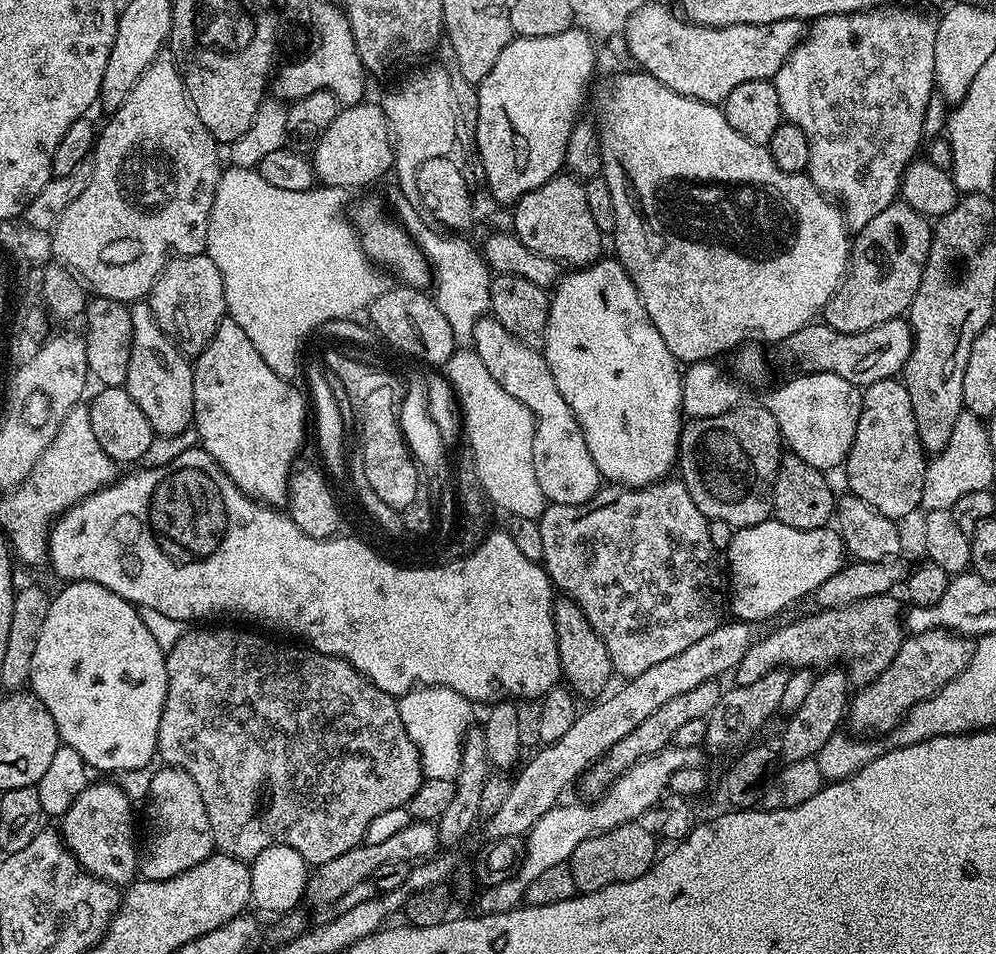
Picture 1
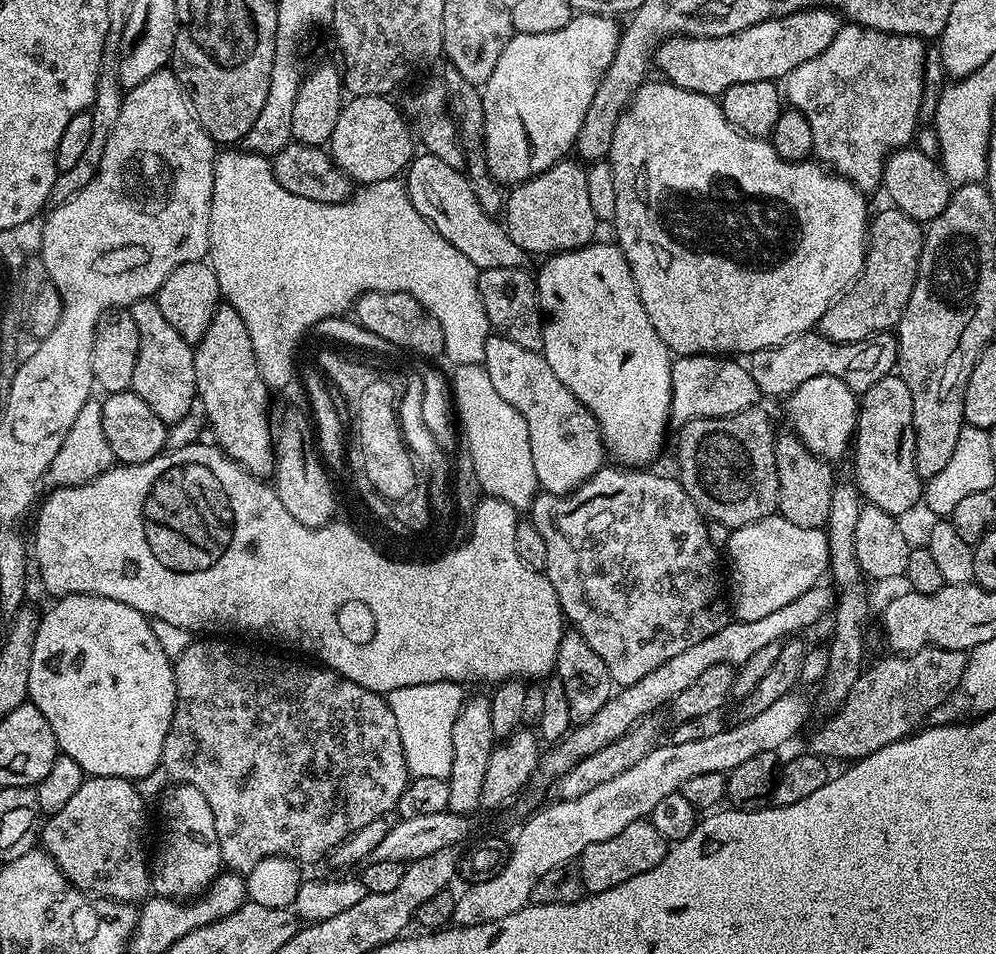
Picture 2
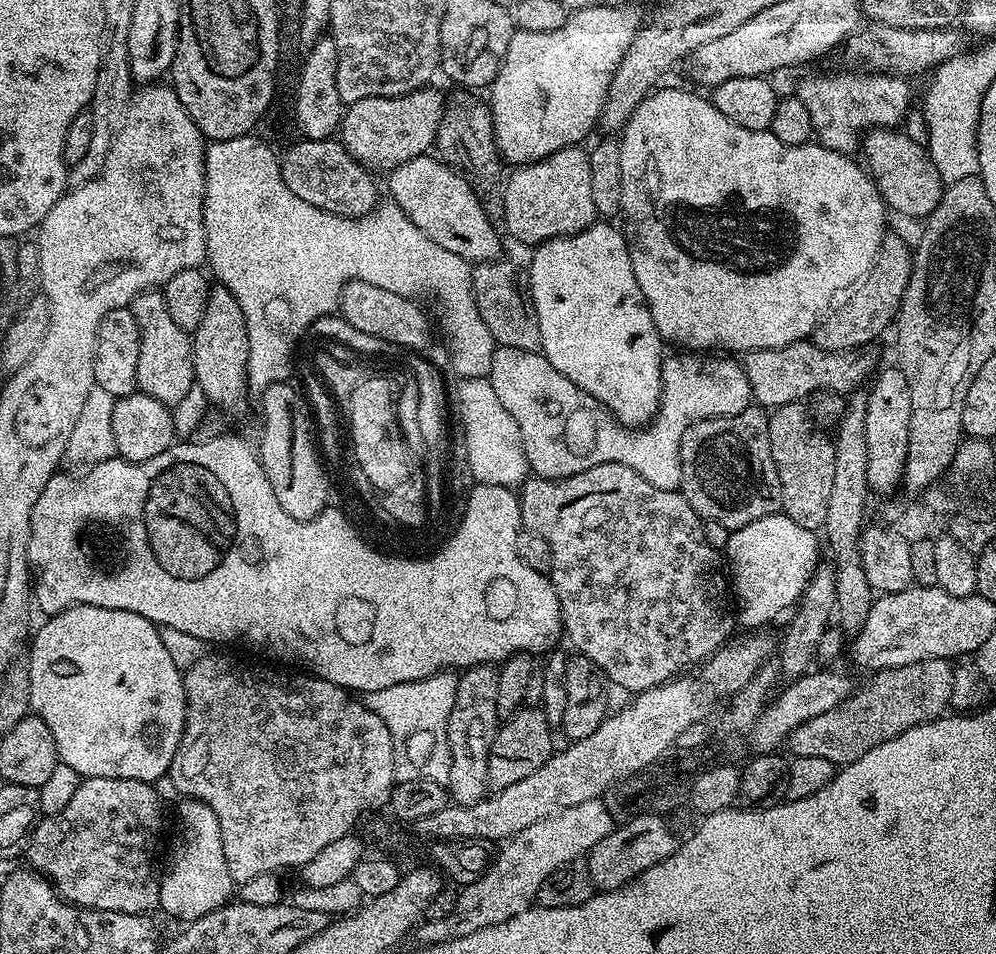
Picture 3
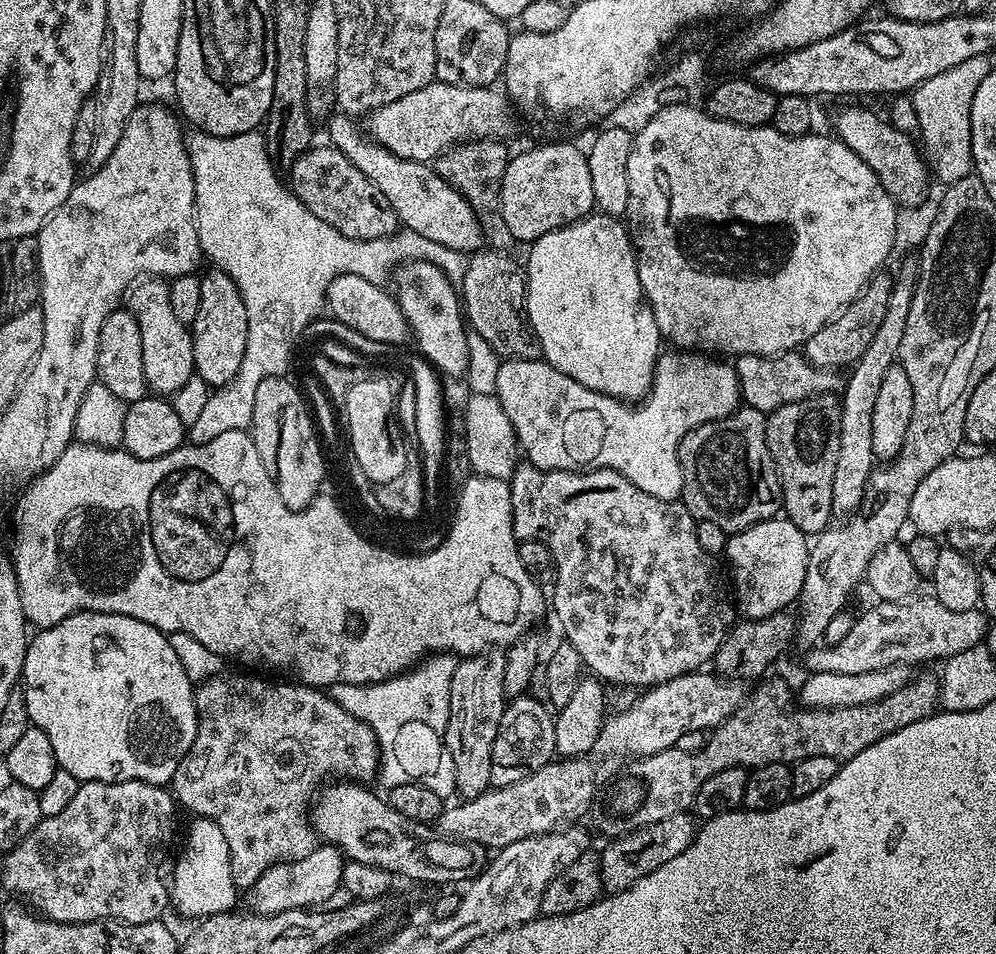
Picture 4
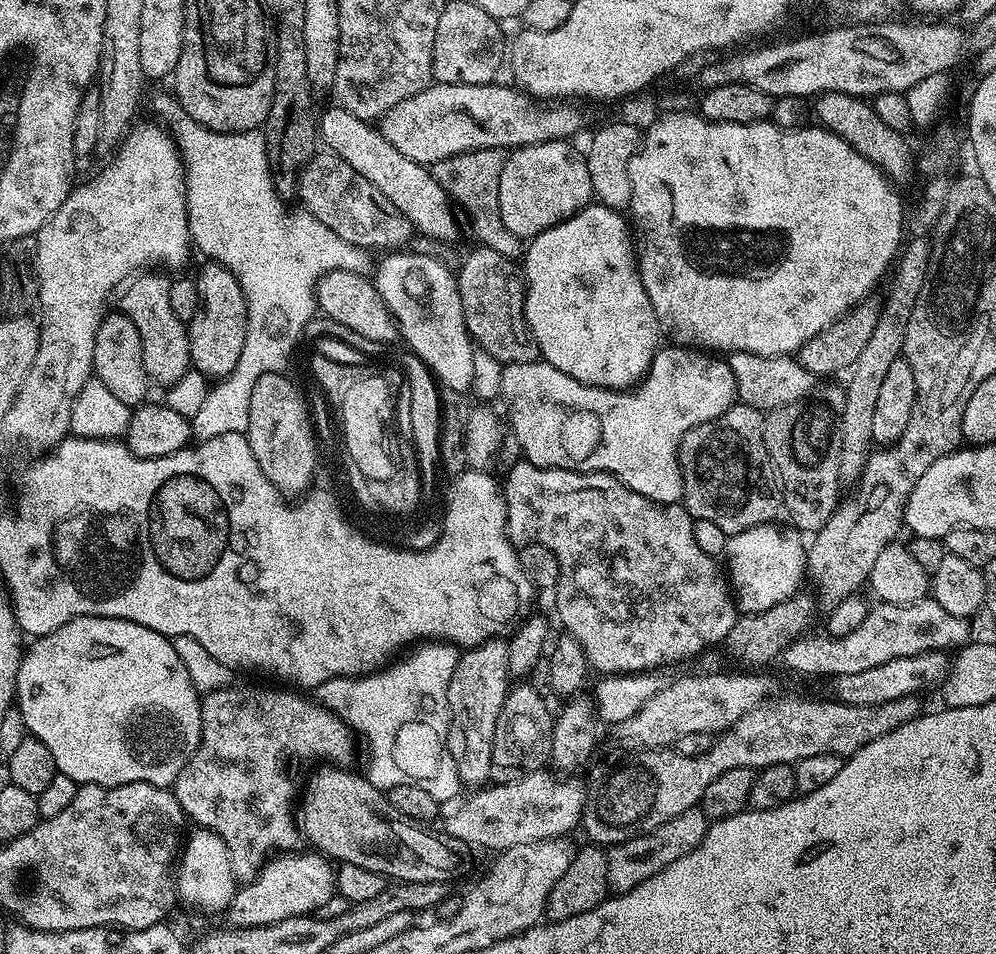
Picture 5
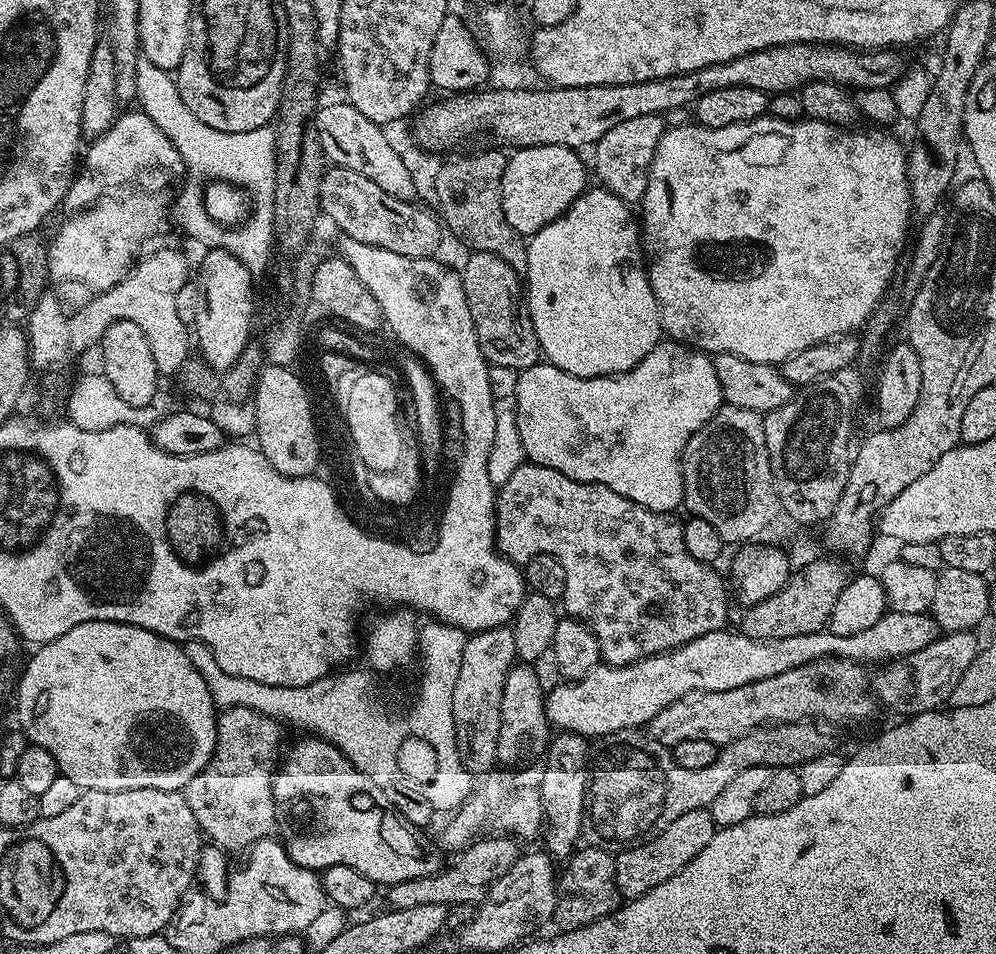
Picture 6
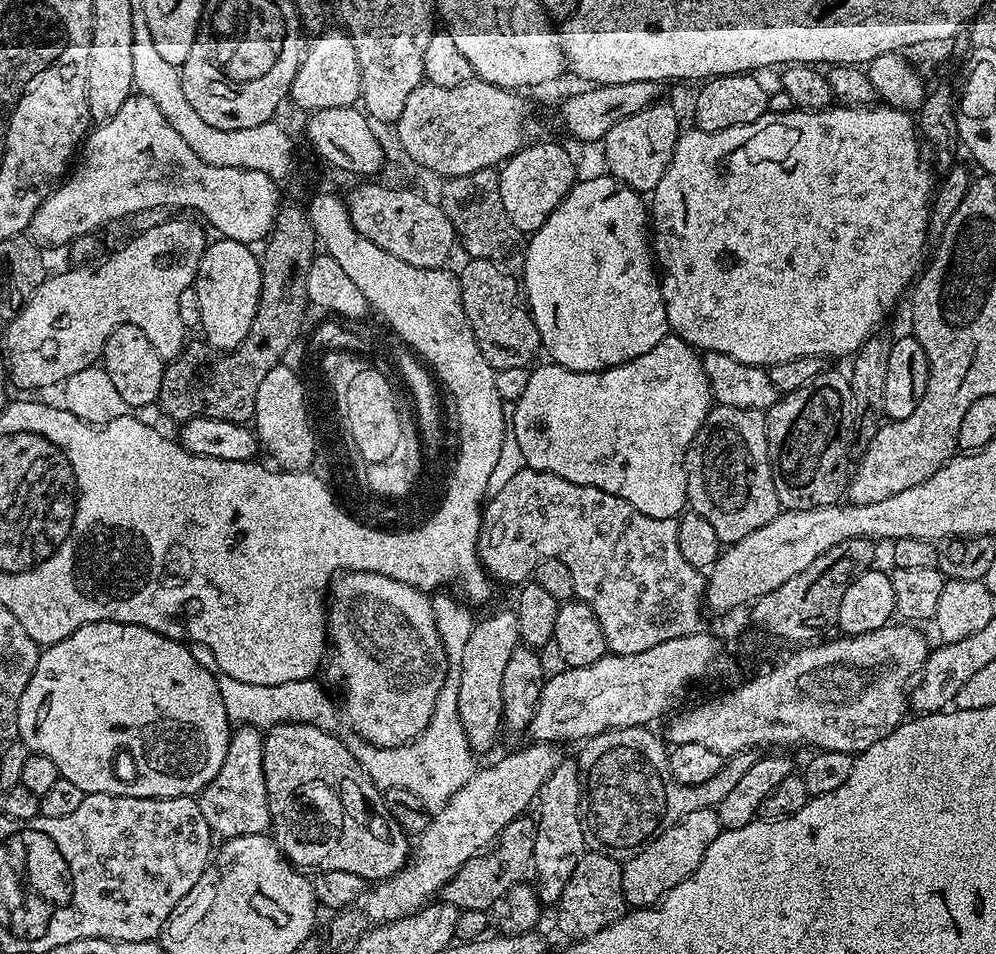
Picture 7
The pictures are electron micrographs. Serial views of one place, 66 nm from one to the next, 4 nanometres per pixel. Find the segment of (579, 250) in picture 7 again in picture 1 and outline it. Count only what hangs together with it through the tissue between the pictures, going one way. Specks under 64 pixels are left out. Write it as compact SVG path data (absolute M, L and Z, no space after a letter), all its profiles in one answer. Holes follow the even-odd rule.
M601 258L594 264L589 264L587 268L577 268L568 273L555 285L550 296L548 305L548 329L544 335L544 361L550 366L550 374L554 374L554 382L558 382L558 394L570 406L570 410L576 416L576 421L580 423L582 434L588 443L590 458L594 458L594 466L598 466L601 477L605 481L616 486L625 488L644 488L648 484L656 484L665 479L668 472L673 471L678 460L680 450L680 433L682 431L682 405L680 402L680 385L682 383L682 368L678 361L670 354L666 342L662 342L662 334L658 334L658 329L654 322L646 314L642 306L642 298L634 286L634 282L626 274L626 270L615 258Z

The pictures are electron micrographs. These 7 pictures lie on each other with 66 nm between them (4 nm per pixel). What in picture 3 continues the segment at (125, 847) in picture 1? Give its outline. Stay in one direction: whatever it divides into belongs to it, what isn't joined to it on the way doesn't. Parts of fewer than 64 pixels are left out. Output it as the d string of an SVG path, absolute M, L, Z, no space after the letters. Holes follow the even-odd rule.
M81 779L74 798L58 814L44 816L32 832L26 860L47 876L62 900L77 908L142 916L160 908L156 847L164 828L162 797L147 780Z

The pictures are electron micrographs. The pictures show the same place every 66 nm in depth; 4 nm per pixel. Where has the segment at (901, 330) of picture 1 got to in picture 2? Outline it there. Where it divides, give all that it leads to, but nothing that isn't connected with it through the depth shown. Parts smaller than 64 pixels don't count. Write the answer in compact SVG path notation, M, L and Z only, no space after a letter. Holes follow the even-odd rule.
M813 330L795 336L785 344L776 348L763 348L747 357L746 367L749 374L758 382L761 397L781 396L787 398L798 390L804 382L818 375L830 375L840 378L852 392L863 394L882 378L893 375L898 364L896 354L896 337L891 331L879 332L876 336L866 338L862 342L849 344L833 344L830 338L821 336Z

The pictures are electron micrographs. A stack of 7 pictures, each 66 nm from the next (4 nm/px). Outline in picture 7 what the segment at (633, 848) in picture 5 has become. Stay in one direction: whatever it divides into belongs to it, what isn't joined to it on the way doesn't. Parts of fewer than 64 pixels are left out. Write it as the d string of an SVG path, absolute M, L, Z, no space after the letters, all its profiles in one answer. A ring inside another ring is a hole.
M699 808L686 814L670 830L658 834L638 854L627 857L622 864L622 894L625 905L632 908L651 908L660 903L662 897L678 882L689 879L702 862L710 842L722 831L716 808Z

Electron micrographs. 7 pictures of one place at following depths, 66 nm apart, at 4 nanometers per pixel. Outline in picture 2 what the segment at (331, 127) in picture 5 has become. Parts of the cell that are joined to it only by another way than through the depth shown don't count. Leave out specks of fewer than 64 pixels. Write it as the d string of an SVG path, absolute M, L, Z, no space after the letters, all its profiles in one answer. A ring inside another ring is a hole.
M417 155L406 169L406 187L414 210L429 220L446 242L462 250L476 268L524 268L526 253L510 238L507 227L493 213L482 210L467 175L447 164L443 155L423 155Z

